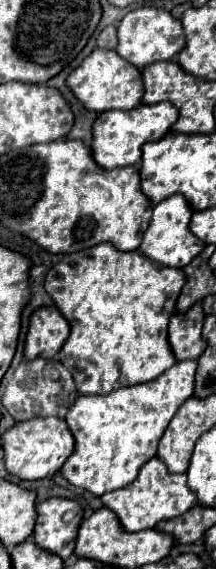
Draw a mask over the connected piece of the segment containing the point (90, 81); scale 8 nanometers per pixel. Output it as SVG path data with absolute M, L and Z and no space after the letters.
M95 48L69 76L67 86L75 94L75 98L93 112L105 112L105 110L131 110L139 106L139 100L143 96L143 82L139 68L131 66L129 62L121 60L115 50L103 50Z

